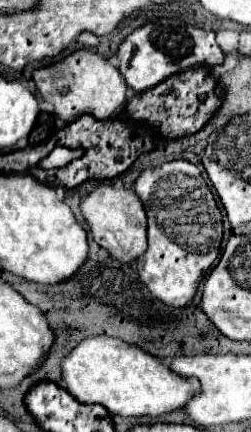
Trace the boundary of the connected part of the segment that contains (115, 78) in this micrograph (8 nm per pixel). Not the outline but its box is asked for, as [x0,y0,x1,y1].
[32,50,128,122]

